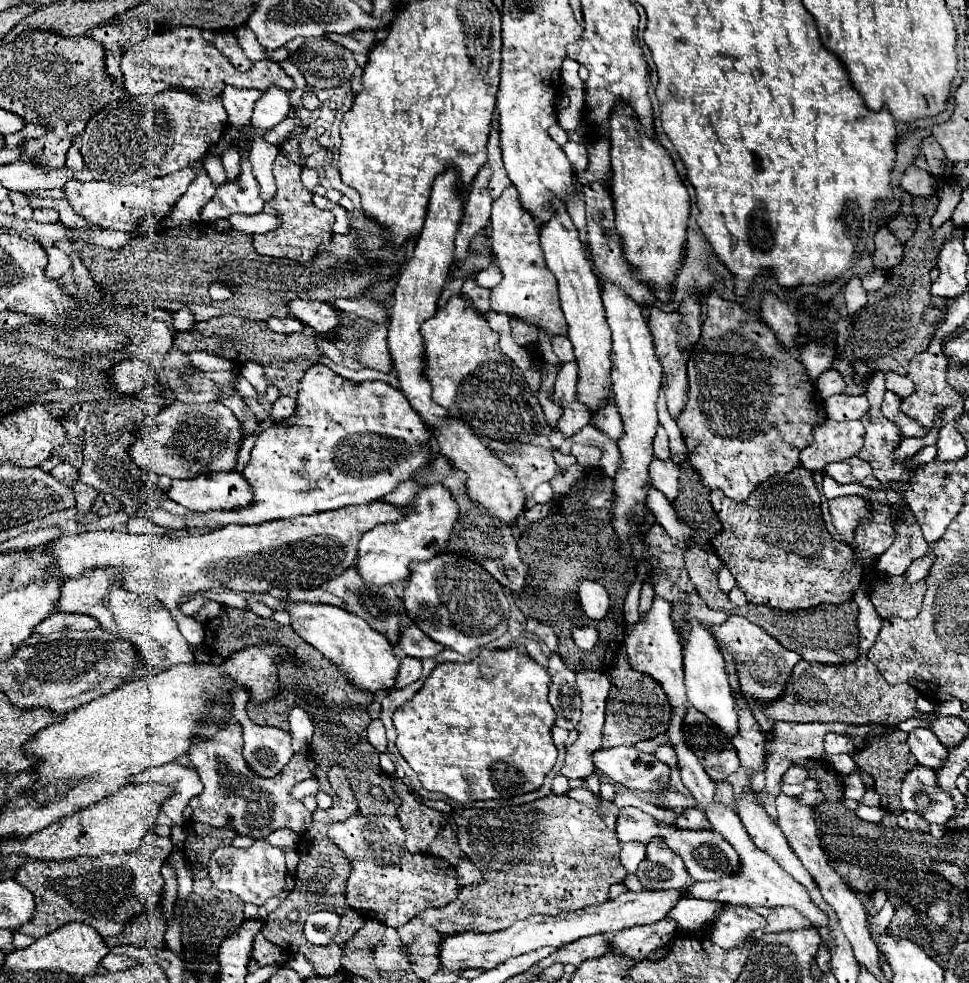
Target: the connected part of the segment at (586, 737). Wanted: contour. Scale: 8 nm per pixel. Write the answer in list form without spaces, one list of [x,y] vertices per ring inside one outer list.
[[[580,671],[576,675],[576,683],[578,683],[580,697],[582,697],[582,719],[578,723],[580,737],[572,745],[568,745],[564,766],[561,770],[561,773],[569,779],[582,779],[595,771],[594,764],[590,760],[590,755],[594,751],[598,751],[600,743],[602,743],[604,705],[606,705],[606,697],[608,697],[608,691],[610,691],[610,679],[602,671]]]

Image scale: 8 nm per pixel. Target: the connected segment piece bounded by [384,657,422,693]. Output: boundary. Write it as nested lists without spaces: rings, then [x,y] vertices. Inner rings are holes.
[[[404,657],[400,661],[400,671],[398,671],[398,677],[396,677],[396,683],[392,689],[386,689],[384,693],[390,693],[394,689],[402,689],[414,681],[420,679],[420,673],[422,673],[422,661],[418,661],[416,657]]]

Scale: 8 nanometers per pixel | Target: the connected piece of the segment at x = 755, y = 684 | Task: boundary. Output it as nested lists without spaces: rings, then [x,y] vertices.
[[[732,615],[726,623],[716,625],[716,627],[708,627],[708,629],[710,629],[710,633],[714,635],[716,641],[726,643],[732,657],[738,657],[740,689],[746,695],[748,705],[750,705],[756,721],[762,725],[762,731],[770,735],[774,731],[774,721],[768,719],[760,709],[756,709],[756,705],[768,705],[770,701],[776,701],[776,699],[782,697],[782,693],[786,691],[786,683],[788,683],[788,677],[792,675],[794,665],[802,657],[798,653],[794,653],[794,651],[784,649],[762,627],[758,627],[756,623],[752,623],[752,621],[748,621],[746,617],[740,617],[740,615]]]

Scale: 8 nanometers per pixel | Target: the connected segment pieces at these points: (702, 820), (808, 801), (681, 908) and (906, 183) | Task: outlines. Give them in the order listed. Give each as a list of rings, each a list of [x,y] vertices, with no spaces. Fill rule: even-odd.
[[[688,807],[680,813],[680,817],[674,821],[678,829],[710,829],[710,823],[706,815],[698,807]]]
[[[805,790],[802,794],[798,796],[798,800],[802,804],[814,806],[824,801],[824,797],[822,793],[820,793],[820,791],[818,790]]]
[[[682,899],[668,917],[676,919],[680,923],[682,929],[686,931],[702,931],[704,927],[710,925],[710,921],[714,919],[716,909],[722,903],[704,903],[702,899]]]
[[[916,165],[908,167],[904,177],[902,177],[902,189],[908,191],[914,197],[934,197],[936,187],[934,187],[934,177]]]

